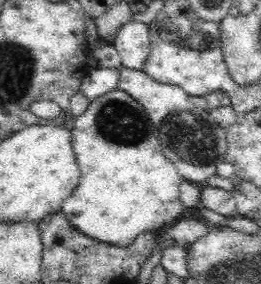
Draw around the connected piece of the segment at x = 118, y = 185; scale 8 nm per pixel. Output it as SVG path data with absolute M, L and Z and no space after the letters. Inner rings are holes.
M119 90L108 91L101 95L99 99L91 101L85 112L74 119L73 128L70 130L72 148L76 157L77 165L79 166L81 177L77 187L73 193L63 200L61 211L67 216L67 220L75 230L79 230L81 234L87 235L88 238L93 238L97 242L109 243L119 247L129 247L137 235L146 231L153 231L159 227L167 227L172 223L177 222L183 216L183 204L179 200L179 184L183 180L178 174L177 168L167 159L167 156L162 152L159 140L155 137L155 130L151 120L147 115L147 111L135 100L130 97L127 92Z

